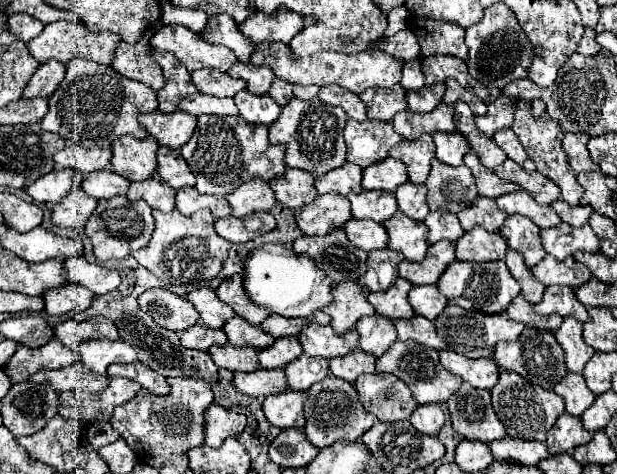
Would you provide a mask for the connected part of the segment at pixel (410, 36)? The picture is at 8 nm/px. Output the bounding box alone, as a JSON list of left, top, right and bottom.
[383,29,421,61]

